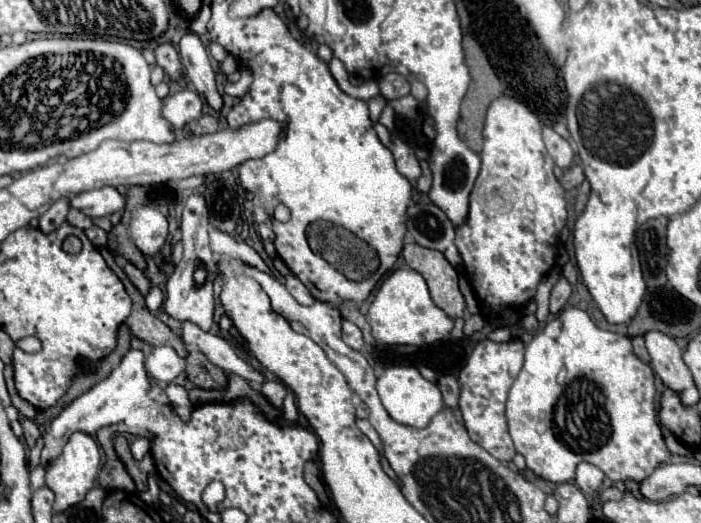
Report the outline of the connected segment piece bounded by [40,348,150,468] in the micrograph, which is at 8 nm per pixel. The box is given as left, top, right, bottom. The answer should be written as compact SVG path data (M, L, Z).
M132 348L132 350L122 358L122 362L110 372L108 378L104 378L102 382L98 382L94 388L90 388L90 390L88 390L86 394L82 394L80 398L76 398L72 404L68 404L68 406L52 420L52 424L50 424L50 428L48 428L46 436L44 436L44 448L42 448L42 458L40 458L40 464L42 464L44 468L48 468L48 464L52 464L52 462L60 456L60 452L62 452L66 440L70 438L70 434L74 434L74 432L84 432L84 434L90 434L90 436L92 436L92 434L96 434L96 432L98 432L100 428L104 428L104 426L118 424L118 422L122 422L122 420L128 416L128 412L130 412L138 402L142 402L142 400L146 398L146 394L148 394L148 390L150 390L150 378L148 378L148 374L146 374L144 360L146 360L144 352Z

